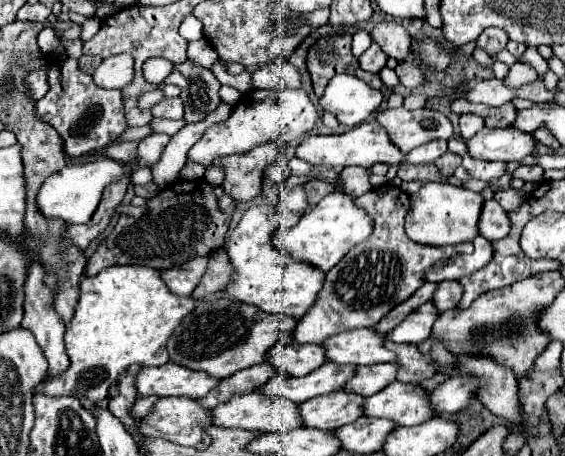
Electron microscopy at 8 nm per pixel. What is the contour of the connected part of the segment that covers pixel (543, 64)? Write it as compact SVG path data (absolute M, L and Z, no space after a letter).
M529 47L521 57L519 57L519 61L523 61L523 63L527 63L527 65L531 65L535 71L537 71L537 75L539 75L539 79L543 79L543 75L549 71L549 67L547 67L547 61L537 53L537 49L535 47Z

